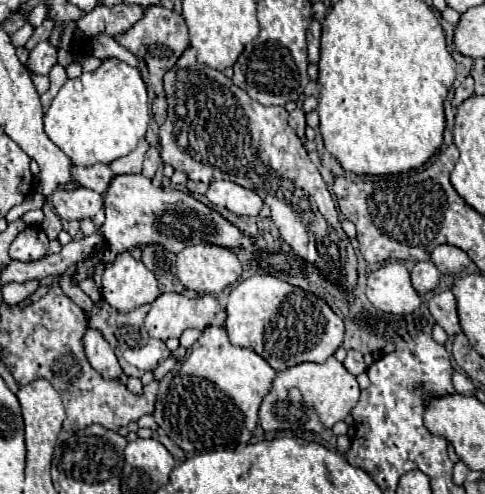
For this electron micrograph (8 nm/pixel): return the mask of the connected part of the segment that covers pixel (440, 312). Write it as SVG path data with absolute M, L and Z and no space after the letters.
M451 289L435 293L429 299L429 311L435 317L435 321L445 329L447 335L457 335L461 331L457 317L457 299Z

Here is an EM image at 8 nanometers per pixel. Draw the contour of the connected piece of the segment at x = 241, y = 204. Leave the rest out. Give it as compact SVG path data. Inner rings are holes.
M213 181L209 185L207 199L213 205L225 207L231 213L237 213L237 215L255 217L255 215L259 215L261 207L263 207L263 201L255 191L245 189L237 183L231 183L231 181Z

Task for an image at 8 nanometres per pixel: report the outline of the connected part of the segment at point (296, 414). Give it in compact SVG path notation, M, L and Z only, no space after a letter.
M329 357L325 363L299 363L279 371L271 391L263 397L259 421L265 431L325 431L343 421L359 401L359 385L341 361Z

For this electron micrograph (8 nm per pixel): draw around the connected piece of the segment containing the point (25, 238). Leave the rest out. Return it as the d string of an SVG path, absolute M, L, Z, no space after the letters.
M27 227L25 231L21 231L17 235L17 239L11 243L9 255L15 261L37 261L43 259L49 247L49 239L45 237L45 233L41 231L41 227Z

